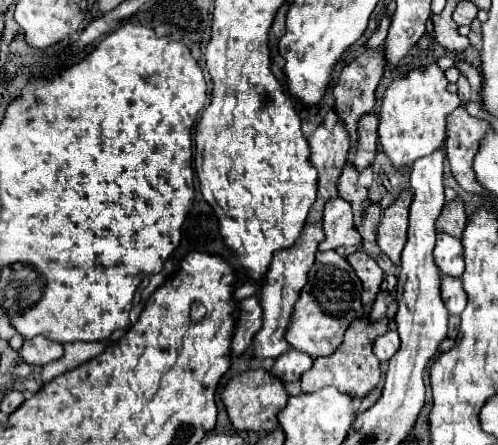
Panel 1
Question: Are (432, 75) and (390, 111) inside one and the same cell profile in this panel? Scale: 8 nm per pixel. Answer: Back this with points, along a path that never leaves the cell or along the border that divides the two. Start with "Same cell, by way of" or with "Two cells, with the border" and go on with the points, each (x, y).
Same cell, by way of (418, 110), (391, 112)

